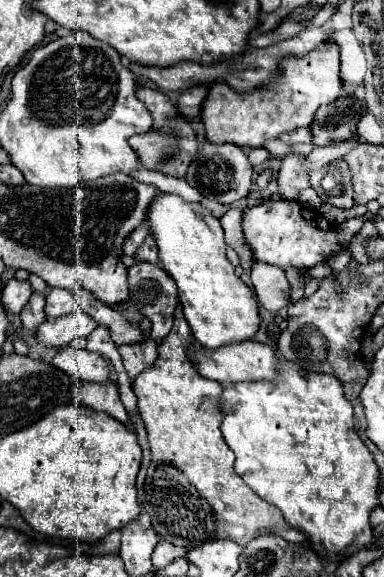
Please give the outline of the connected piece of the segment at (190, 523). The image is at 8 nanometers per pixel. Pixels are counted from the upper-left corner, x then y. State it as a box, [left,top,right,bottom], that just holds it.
[132,307,306,547]

